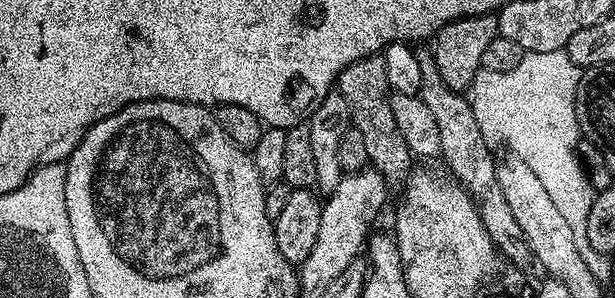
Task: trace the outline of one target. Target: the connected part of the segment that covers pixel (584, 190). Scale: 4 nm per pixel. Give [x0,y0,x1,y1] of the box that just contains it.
[469,50,593,250]

